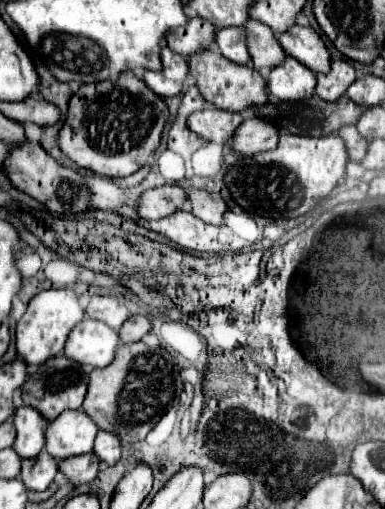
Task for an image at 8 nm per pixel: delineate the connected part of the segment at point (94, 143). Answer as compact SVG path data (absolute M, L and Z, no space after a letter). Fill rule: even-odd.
M126 70L116 82L102 80L80 86L70 98L68 116L58 132L56 144L80 168L108 178L130 176L140 170L148 156L158 148L166 120L168 108L164 100Z

